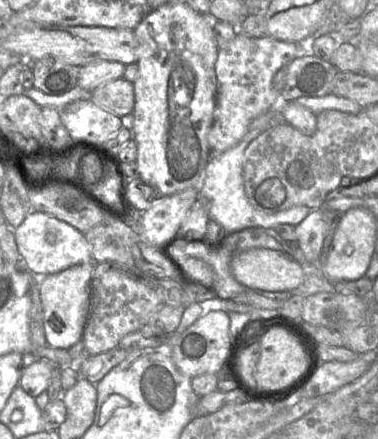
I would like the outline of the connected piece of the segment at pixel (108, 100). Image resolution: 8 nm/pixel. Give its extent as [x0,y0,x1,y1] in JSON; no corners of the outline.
[91,77,133,117]

